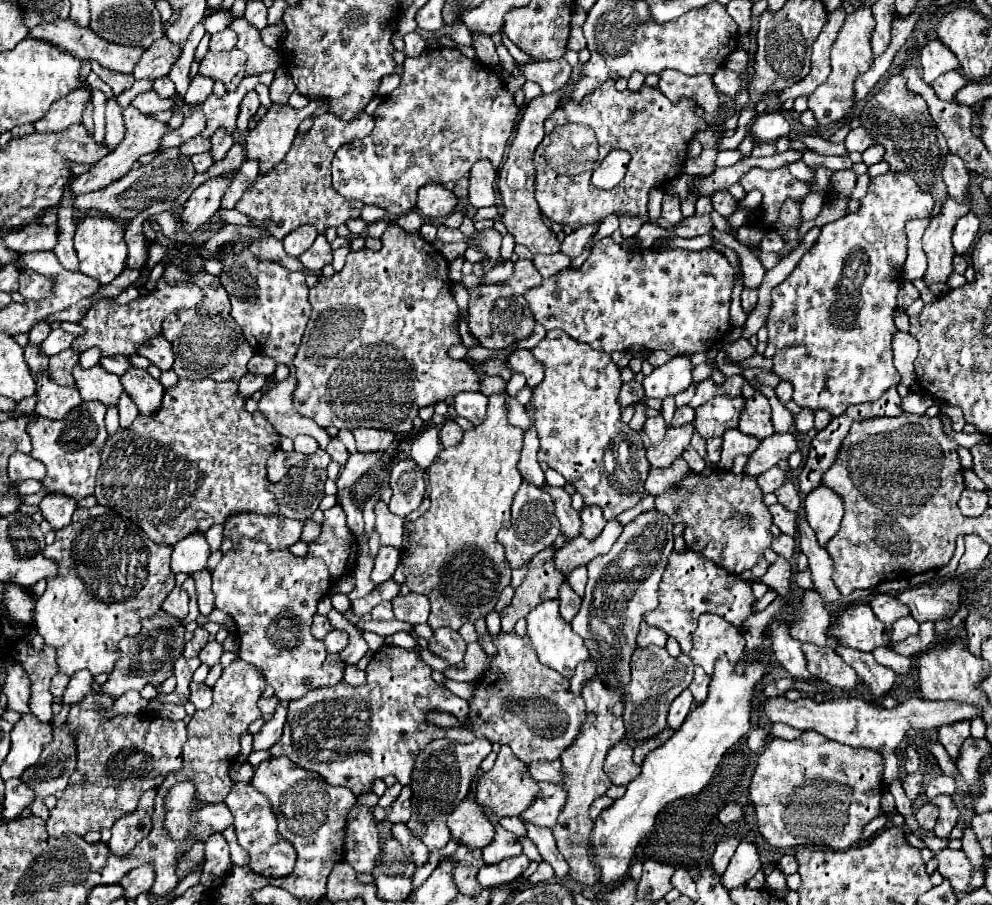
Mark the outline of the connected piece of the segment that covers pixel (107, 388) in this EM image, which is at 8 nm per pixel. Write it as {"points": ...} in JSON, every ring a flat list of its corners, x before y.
{"points":[[80,363,74,367,72,375,76,379,76,387,78,387,78,391,80,391,80,395,82,395,84,401,98,399,106,407,118,405,120,395,124,391,118,375,108,373,100,365,96,365,92,369,82,369]]}

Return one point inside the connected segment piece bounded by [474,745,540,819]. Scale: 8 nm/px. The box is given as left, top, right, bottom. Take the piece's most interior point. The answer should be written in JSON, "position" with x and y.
{"position":[508,788]}

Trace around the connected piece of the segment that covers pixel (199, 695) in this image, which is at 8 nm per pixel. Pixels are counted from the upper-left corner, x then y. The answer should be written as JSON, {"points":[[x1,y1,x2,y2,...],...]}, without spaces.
{"points":[[190,683,190,701,196,709,208,709,212,705,212,689,206,683]]}

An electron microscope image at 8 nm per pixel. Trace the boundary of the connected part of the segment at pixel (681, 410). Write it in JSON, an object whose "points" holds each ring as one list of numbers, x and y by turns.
{"points":[[688,405,678,407,676,413,674,413,674,417,672,417,672,427,686,425,686,423,690,423,692,419,694,419,694,409,692,409,692,407,688,407]]}

